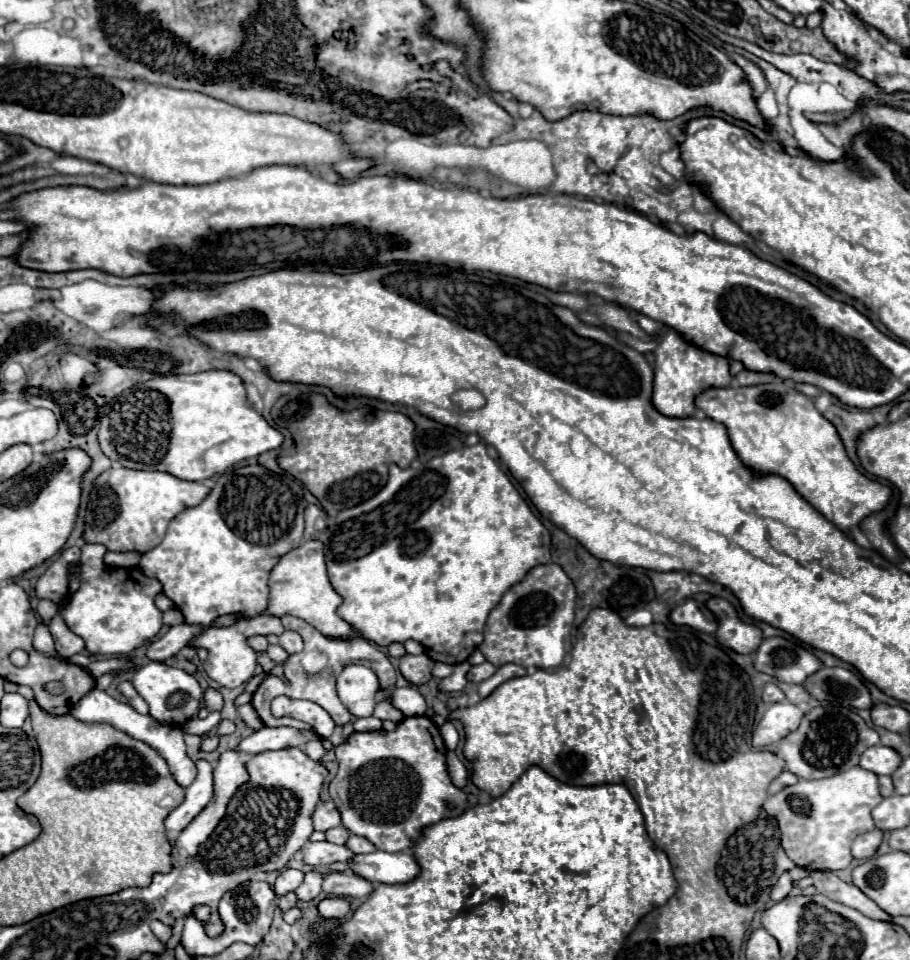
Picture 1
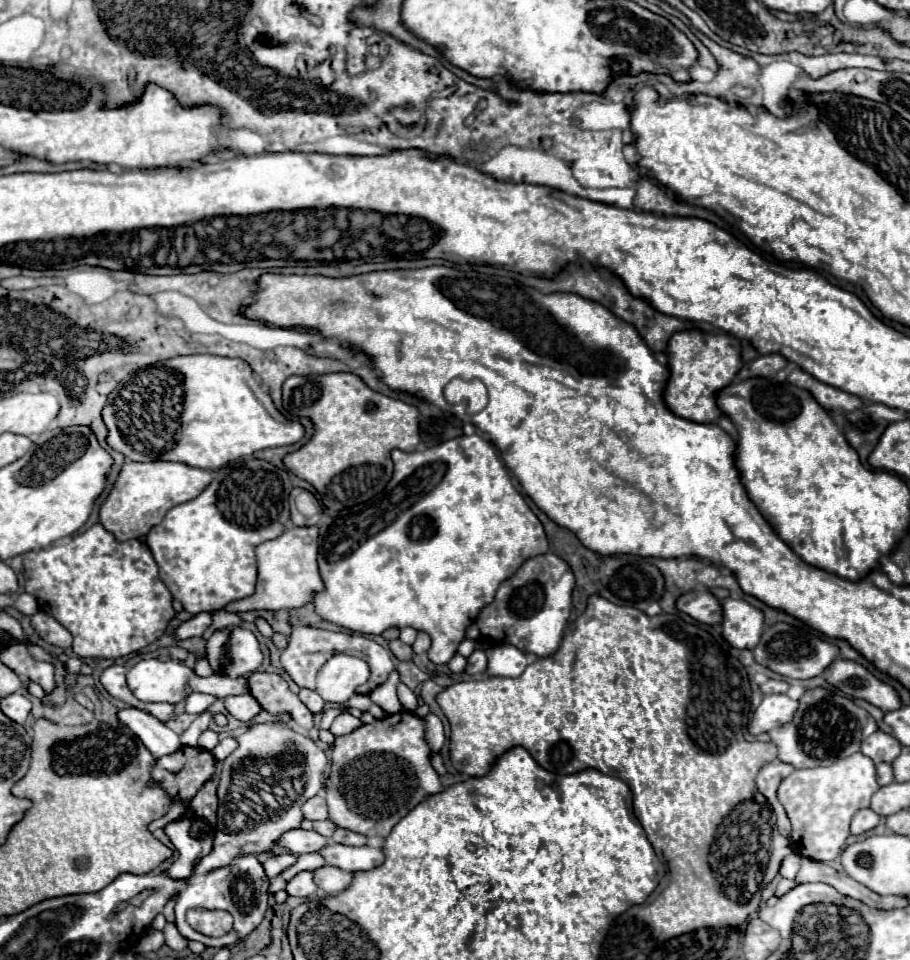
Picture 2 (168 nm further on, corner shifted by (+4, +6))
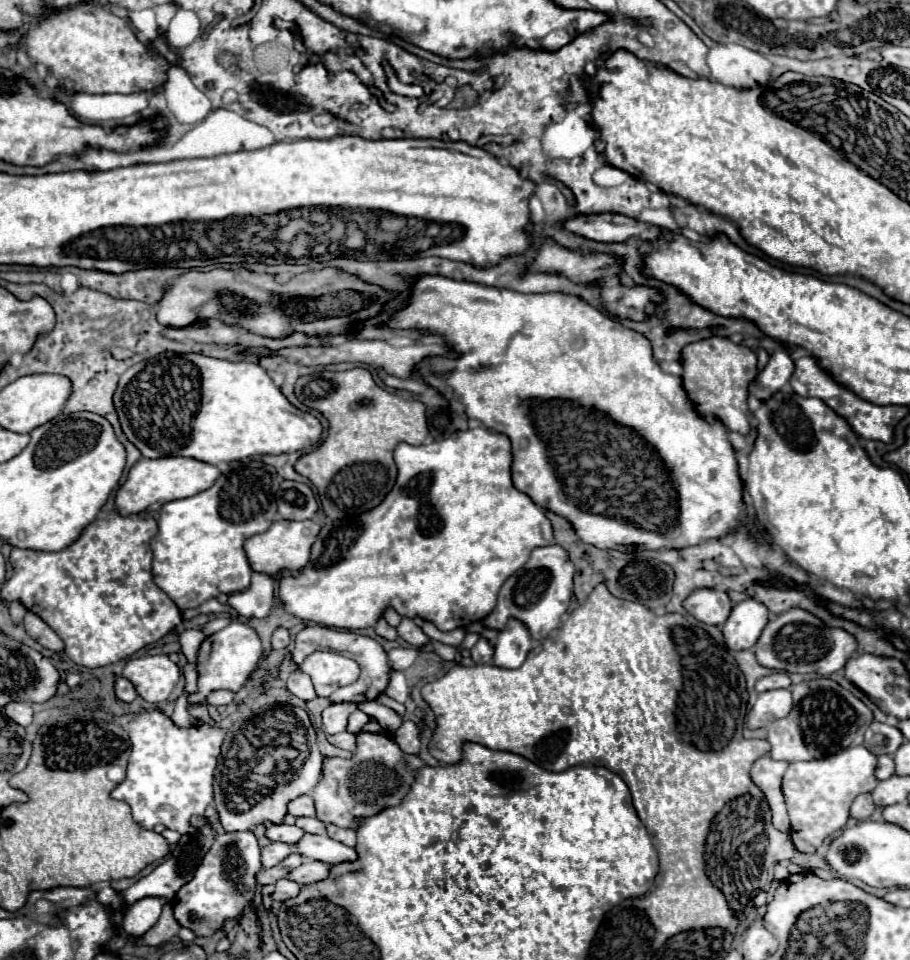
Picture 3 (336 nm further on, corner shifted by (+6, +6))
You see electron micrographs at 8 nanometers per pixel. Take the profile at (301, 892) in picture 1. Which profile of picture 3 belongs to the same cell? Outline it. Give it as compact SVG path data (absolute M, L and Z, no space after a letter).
M282 879L282 881L276 883L276 891L274 891L272 899L276 899L276 901L288 901L288 899L296 897L300 893L300 889L302 889L302 885L298 885L296 881Z

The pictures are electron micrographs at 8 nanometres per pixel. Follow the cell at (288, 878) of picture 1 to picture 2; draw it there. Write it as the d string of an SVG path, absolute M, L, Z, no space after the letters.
M282 853L282 855L272 855L264 861L264 869L266 869L266 875L272 879L276 877L278 873L282 873L286 867L290 867L292 863L296 861L296 855L292 853Z

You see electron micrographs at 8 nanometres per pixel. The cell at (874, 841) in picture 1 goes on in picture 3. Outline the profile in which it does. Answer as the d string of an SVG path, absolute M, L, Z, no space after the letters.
M862 795L862 797L856 797L854 803L852 803L852 809L850 809L850 817L862 821L862 819L868 819L872 813L874 813L874 803L872 803L872 797L870 795Z

